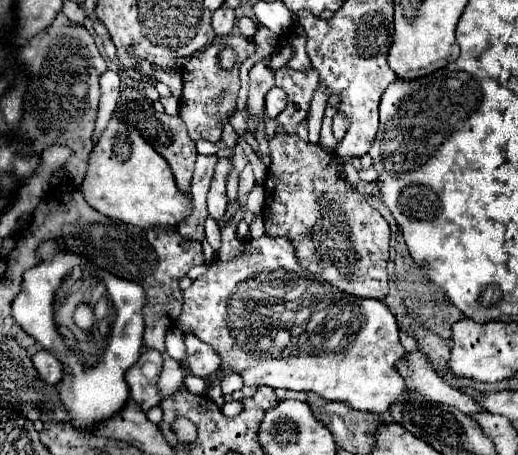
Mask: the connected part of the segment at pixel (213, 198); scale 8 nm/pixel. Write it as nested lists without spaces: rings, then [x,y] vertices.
[[[224,157],[216,163],[216,173],[210,185],[210,193],[208,193],[208,213],[218,221],[228,205],[228,197],[226,197],[226,175],[230,171],[230,161]]]

